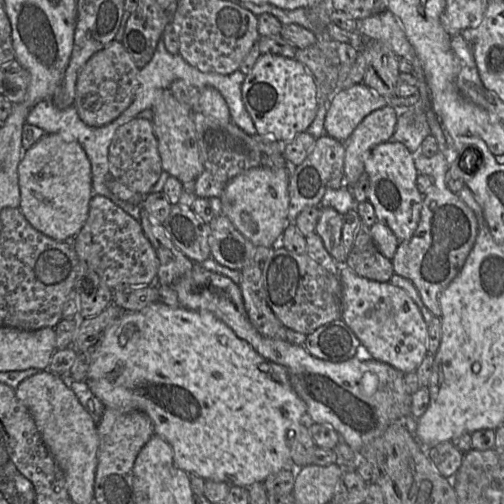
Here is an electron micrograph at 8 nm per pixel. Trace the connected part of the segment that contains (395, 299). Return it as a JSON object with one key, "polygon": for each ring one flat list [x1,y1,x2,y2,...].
{"polygon":[[346,263,337,264,342,286,341,319,353,331,374,360,404,374,416,372,428,352,428,326,407,292,388,282,357,275]]}

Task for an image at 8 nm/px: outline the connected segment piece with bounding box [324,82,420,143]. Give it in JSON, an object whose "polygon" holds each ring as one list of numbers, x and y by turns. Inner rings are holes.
{"polygon":[[364,82,337,91,330,99,324,121,325,135,345,143,359,123,372,111,387,105,410,107,420,99,419,93,403,98,385,99]]}

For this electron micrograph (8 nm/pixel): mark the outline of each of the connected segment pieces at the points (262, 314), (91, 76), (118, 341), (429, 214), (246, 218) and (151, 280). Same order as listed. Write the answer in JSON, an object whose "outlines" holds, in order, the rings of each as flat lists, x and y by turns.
{"outlines":[[[250,263,241,270,242,281,239,284,244,307,251,324,264,337,287,341,286,327,275,316,269,307,262,283,262,265,260,263]],[[113,40,97,51,79,72,74,105,88,126,102,127,115,120,133,102,139,86,139,68,121,42]],[[153,302,140,311,125,311,104,331,101,339,92,348,91,363,85,382,93,394,106,408,124,413,137,410,147,414,153,422,154,434,171,445,174,464,179,469,188,474,196,474,205,480,222,481,231,486,247,488,255,482,264,482,269,475,292,466,287,433,293,424,307,420,305,403,294,391,284,367,262,357,213,313,206,310,189,310,184,307,172,308,161,302]],[[440,151,431,158,418,152,414,155,414,162,418,173,430,176,432,184,424,194,415,233,410,239,399,243,391,261,394,273,410,280,424,305,434,316,441,317,439,296,462,269,474,246,478,223,474,212,458,194,449,190,446,181,449,164]],[[251,168,234,177,221,195,222,215,256,246,275,247,289,224,289,173,287,168]],[[101,195,91,198,88,218,74,237,73,248,79,261,85,262,111,289,120,284,157,285,159,260,143,232,141,223,109,198]]]}

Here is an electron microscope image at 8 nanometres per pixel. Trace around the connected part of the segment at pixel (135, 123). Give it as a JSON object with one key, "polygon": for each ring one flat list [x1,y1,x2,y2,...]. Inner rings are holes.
{"polygon":[[135,117,115,132,108,152,110,176,143,197,151,193,163,168,152,121]]}

